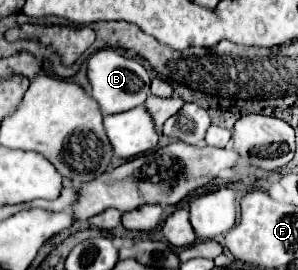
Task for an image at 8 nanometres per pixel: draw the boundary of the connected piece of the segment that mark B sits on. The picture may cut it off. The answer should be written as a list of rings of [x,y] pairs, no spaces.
[[[103,48],[95,52],[87,60],[87,78],[91,82],[91,98],[99,104],[101,114],[119,114],[135,106],[141,106],[151,94],[149,72],[135,58],[127,58],[117,48]]]

